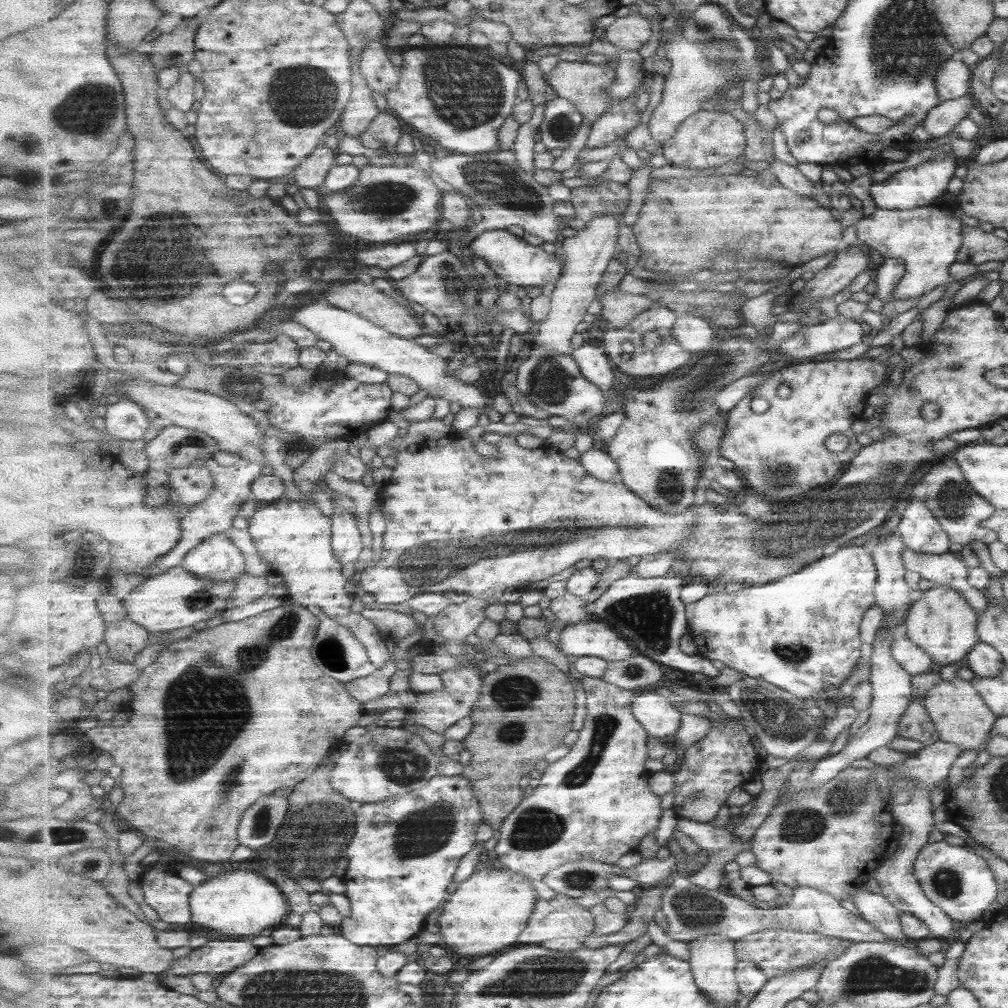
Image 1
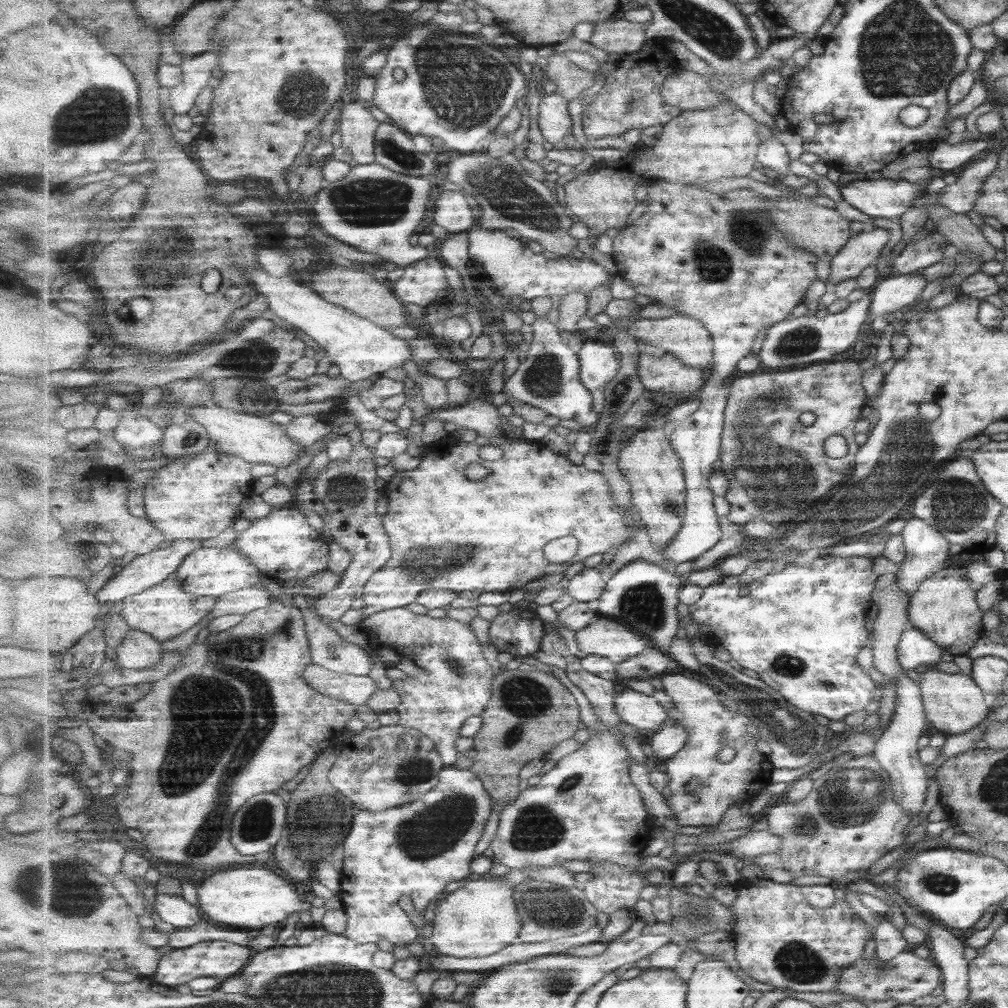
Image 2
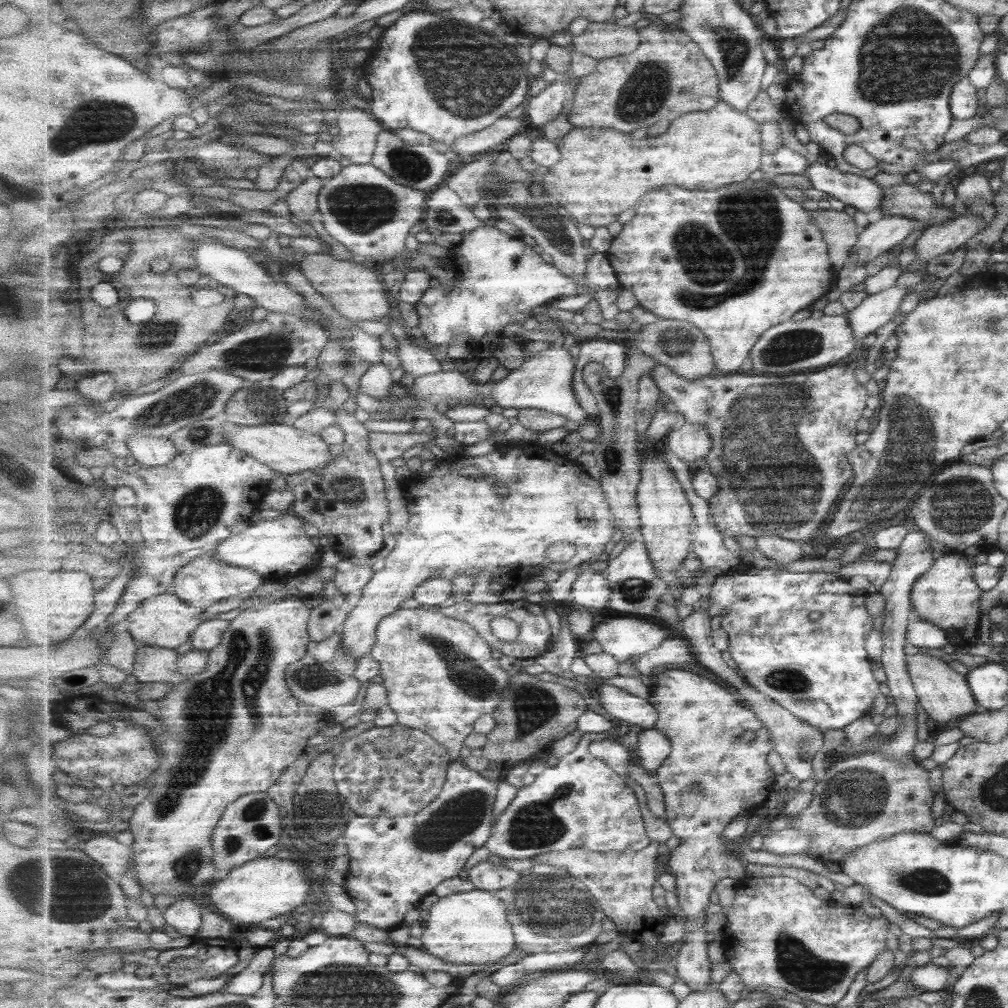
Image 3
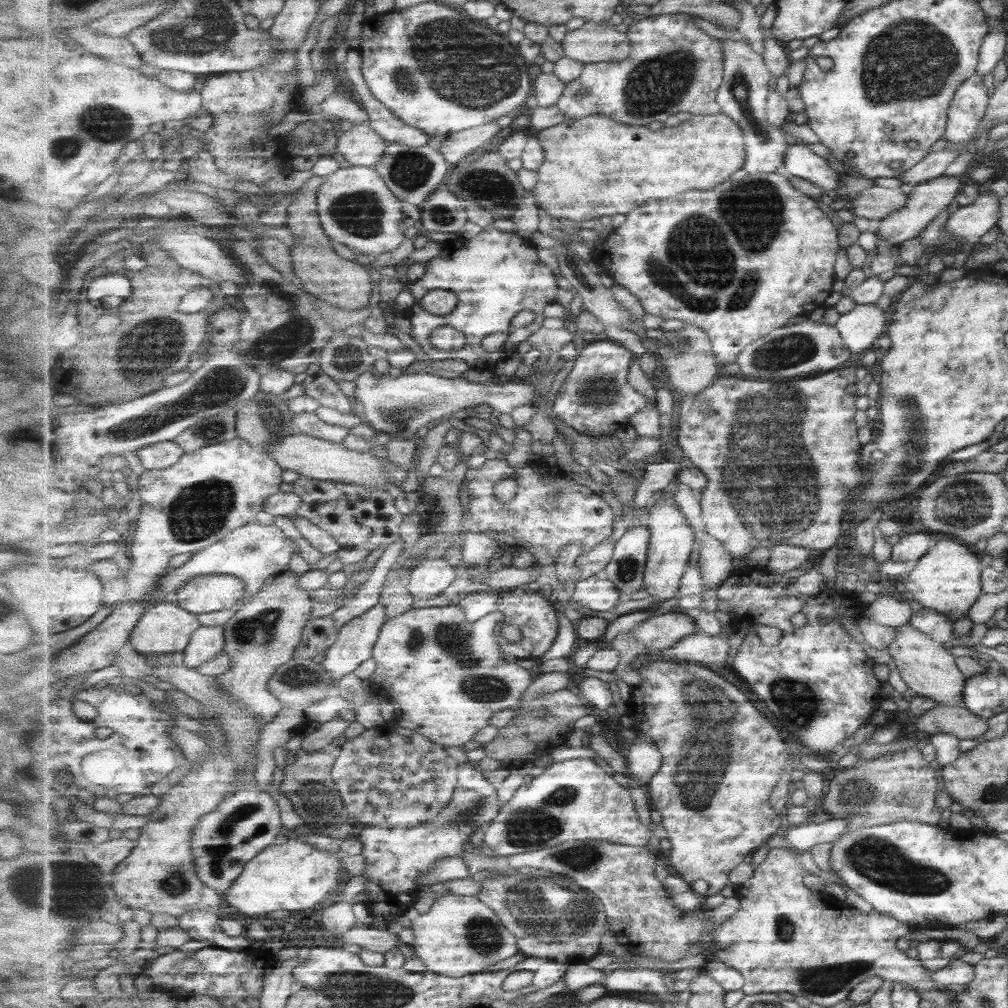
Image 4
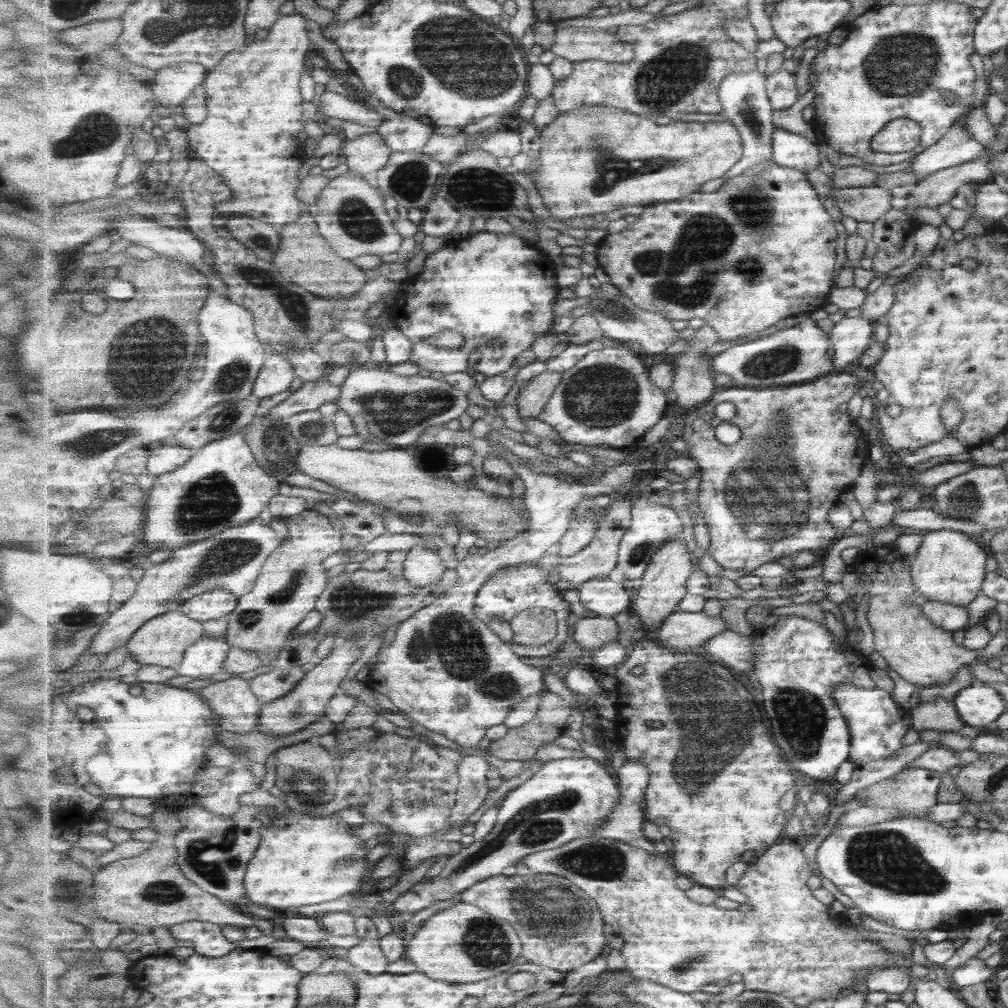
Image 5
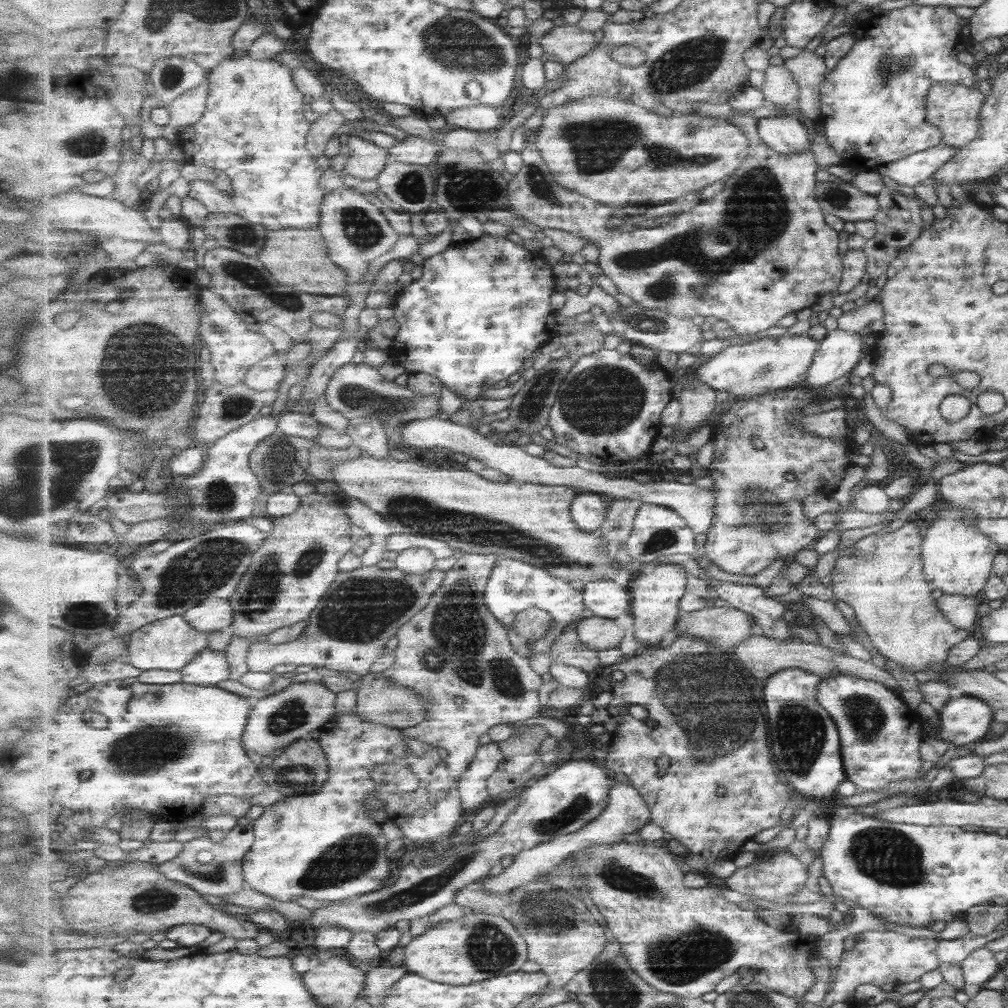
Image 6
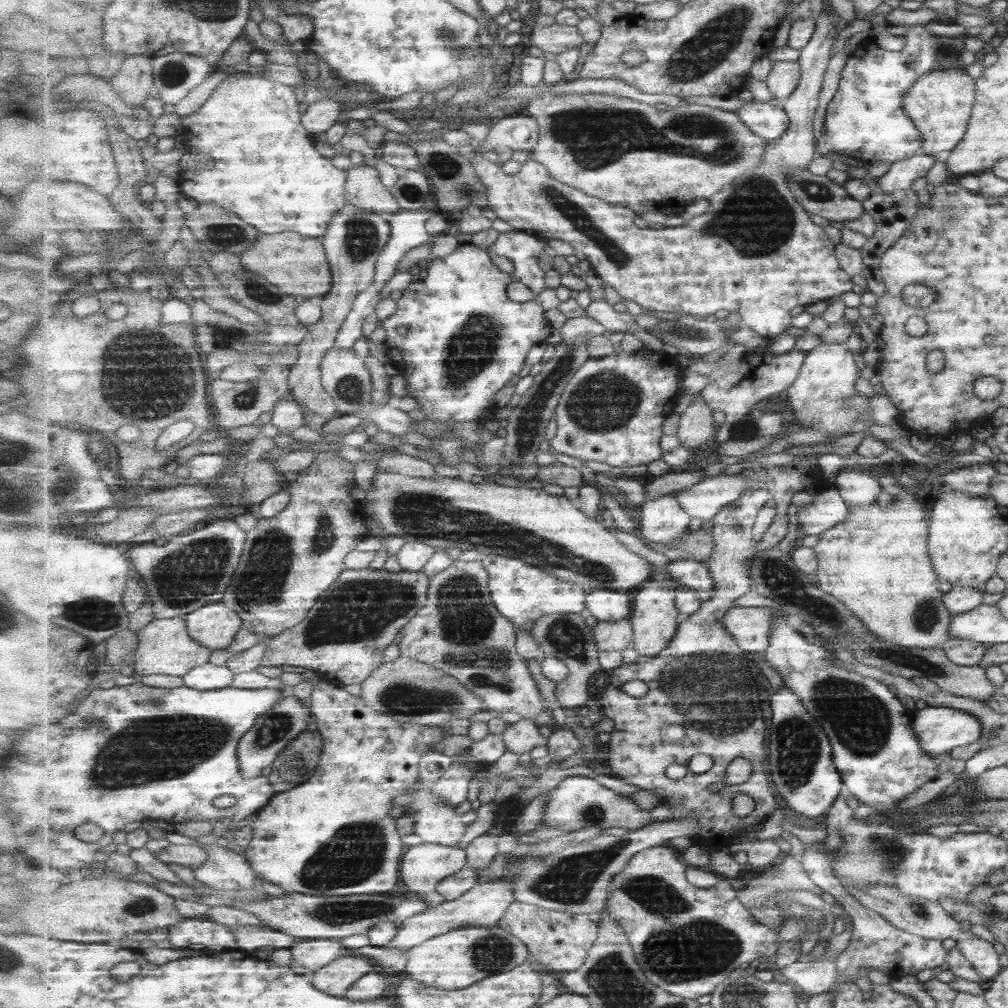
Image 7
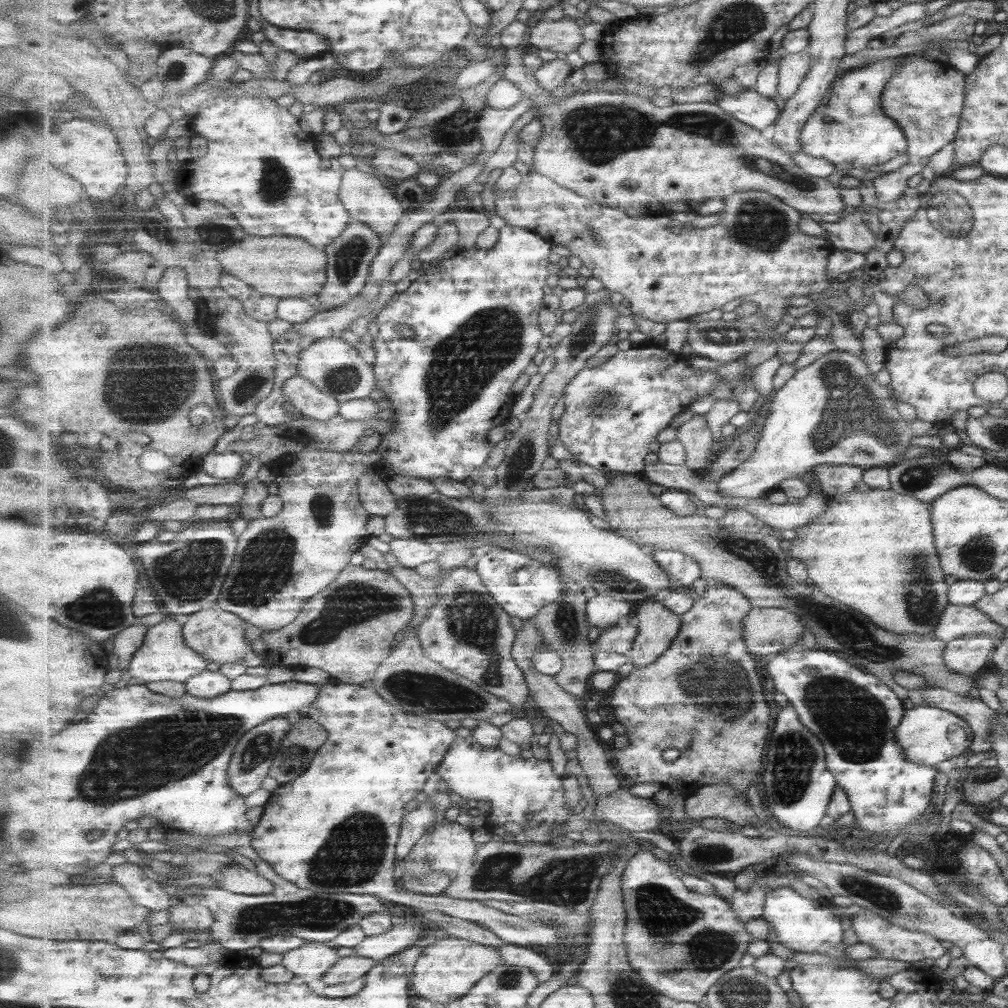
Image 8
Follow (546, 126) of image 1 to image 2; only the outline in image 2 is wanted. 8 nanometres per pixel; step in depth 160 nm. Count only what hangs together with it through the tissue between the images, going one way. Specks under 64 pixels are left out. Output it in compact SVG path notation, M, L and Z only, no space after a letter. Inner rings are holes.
M557 91L543 94L540 101L538 126L544 140L551 144L564 142L573 132L573 120L569 114L569 101Z

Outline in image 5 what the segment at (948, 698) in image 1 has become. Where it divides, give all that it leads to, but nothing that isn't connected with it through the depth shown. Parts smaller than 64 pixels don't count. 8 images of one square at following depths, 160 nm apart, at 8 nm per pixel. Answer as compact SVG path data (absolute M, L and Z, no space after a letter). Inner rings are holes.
M893 544L883 547L867 545L861 548L849 566L853 567L859 584L868 594L867 619L873 630L875 650L903 680L924 689L951 680L960 667L976 661L979 652L957 645L952 641L951 632L933 624L924 615L922 607L914 604L913 598L919 593L911 579L910 568L907 568L913 559Z

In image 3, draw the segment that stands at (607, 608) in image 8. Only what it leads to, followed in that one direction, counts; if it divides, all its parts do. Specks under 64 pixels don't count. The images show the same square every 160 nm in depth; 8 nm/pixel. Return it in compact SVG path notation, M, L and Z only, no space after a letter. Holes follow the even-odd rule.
M587 569L574 582L568 603L587 610L607 610L611 594L611 584L604 572Z

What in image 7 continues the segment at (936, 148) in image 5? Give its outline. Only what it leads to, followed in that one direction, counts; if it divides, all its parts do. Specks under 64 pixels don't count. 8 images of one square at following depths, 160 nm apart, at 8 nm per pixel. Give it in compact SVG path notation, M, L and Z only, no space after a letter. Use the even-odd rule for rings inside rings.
M918 153L910 159L892 163L885 176L878 178L877 184L885 193L894 190L907 190L915 180L925 178L927 172L935 166L936 156Z

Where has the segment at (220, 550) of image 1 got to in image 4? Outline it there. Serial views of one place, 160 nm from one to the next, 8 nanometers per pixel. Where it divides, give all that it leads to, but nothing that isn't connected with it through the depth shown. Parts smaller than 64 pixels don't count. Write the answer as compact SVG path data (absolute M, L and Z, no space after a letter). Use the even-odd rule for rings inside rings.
M226 574L198 576L180 589L176 594L178 605L195 614L227 610L247 594L244 580Z

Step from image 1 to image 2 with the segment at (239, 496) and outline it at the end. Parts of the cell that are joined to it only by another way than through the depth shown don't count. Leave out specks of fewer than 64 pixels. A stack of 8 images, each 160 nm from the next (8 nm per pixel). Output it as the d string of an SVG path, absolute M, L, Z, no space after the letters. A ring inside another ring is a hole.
M197 538L176 540L172 541L168 547L161 547L159 550L155 550L149 554L135 557L133 562L129 562L123 566L123 569L119 573L111 577L113 580L109 584L105 584L97 592L99 602L103 600L101 602L103 610L105 611L117 602L123 602L131 596L141 594L141 592L147 591L148 588L161 584L164 580L173 577L181 564L183 564L183 561L201 546L201 541L201 539Z

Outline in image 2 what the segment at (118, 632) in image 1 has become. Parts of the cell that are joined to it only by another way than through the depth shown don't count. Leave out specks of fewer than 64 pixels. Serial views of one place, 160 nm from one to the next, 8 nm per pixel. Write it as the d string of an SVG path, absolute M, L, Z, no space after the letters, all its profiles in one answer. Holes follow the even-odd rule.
M131 628L112 653L117 666L135 670L154 667L162 661L164 654L161 641L146 632Z

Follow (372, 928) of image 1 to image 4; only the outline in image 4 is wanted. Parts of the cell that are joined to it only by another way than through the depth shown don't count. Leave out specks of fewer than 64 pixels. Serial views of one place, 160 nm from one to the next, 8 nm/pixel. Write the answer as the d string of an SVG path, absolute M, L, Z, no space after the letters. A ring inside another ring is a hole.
M473 762L460 765L458 772L458 786L455 789L451 802L444 808L441 814L427 820L427 824L419 824L419 828L379 828L379 826L363 826L359 828L359 836L355 836L362 843L362 856L365 866L363 869L366 877L364 894L368 896L365 902L371 909L375 918L387 918L389 921L403 914L409 907L420 901L421 893L420 878L438 861L454 856L463 856L470 849L469 840L479 830L494 822L499 811L501 802L498 797L498 785L495 785L483 774Z

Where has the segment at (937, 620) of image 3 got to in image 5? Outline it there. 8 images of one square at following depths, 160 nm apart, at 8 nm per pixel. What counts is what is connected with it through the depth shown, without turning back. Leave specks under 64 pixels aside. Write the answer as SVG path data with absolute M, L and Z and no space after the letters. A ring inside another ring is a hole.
M937 530L924 537L923 544L913 556L910 566L911 579L915 582L917 593L927 597L929 601L943 602L953 606L967 607L973 602L983 583L985 572L985 546L971 540L958 531Z

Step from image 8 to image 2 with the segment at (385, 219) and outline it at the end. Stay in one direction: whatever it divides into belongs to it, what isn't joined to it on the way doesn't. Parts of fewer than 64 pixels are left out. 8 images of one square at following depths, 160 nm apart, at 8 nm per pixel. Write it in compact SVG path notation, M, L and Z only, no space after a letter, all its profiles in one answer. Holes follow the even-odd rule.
M353 97L345 100L340 119L341 145L359 165L375 163L376 132L381 124L369 112L367 105Z

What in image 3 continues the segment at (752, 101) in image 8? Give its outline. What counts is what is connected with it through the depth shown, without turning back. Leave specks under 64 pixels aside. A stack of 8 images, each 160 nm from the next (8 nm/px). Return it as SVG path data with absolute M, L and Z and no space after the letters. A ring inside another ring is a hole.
M817 160L810 164L807 178L813 188L853 206L858 213L881 213L884 209L884 188L871 177L841 172L837 167L829 168L824 160Z

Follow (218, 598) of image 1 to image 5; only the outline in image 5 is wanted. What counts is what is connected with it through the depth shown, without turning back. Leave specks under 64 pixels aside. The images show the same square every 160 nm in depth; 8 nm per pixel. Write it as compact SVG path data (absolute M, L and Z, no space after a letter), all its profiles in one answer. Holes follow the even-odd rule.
M175 609L151 619L139 628L128 642L125 652L133 655L144 665L177 668L178 664L183 660L187 648L195 644L200 638L203 638L205 634L201 621L193 620L181 609Z

